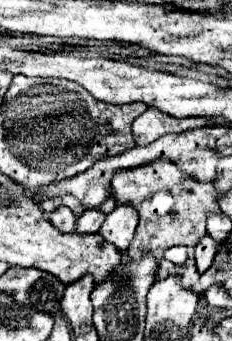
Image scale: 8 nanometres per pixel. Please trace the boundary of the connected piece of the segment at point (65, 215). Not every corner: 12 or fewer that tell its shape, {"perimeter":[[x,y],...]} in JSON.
{"perimeter":[[59,206],[49,220],[61,232],[75,230],[75,214]]}

